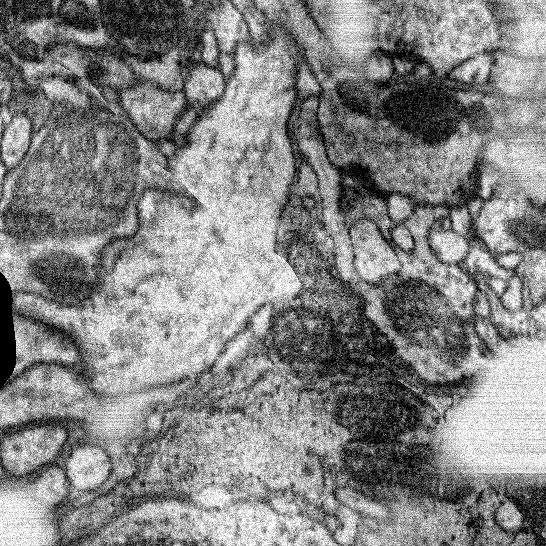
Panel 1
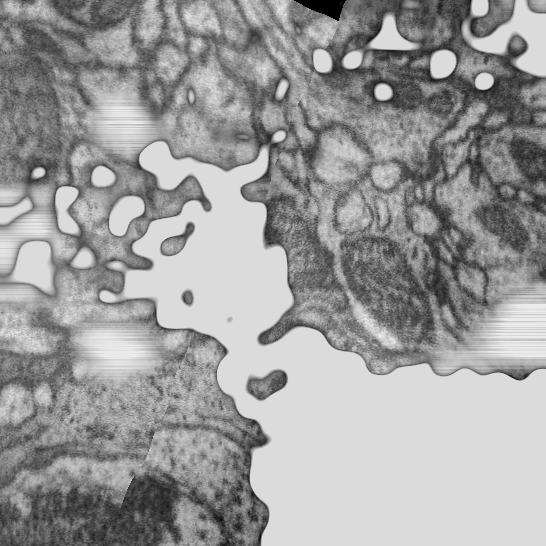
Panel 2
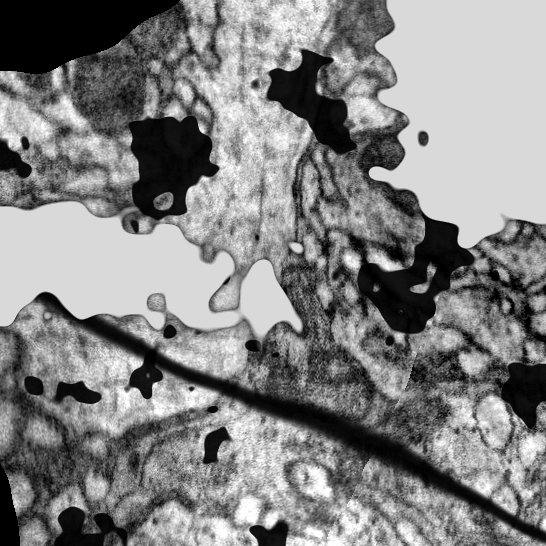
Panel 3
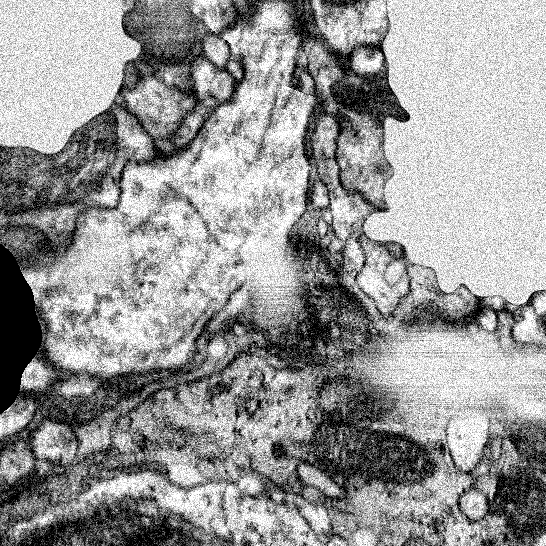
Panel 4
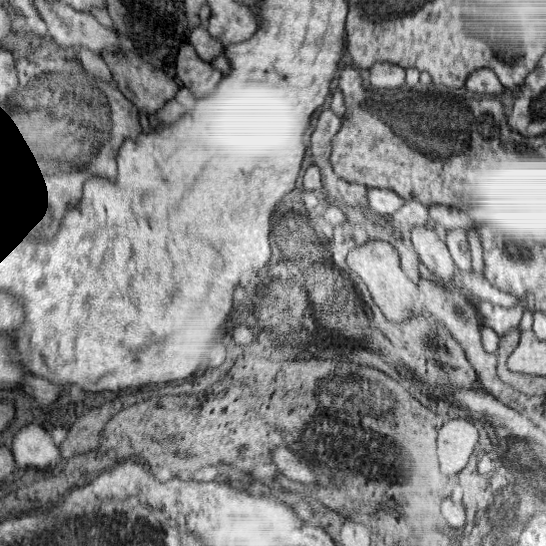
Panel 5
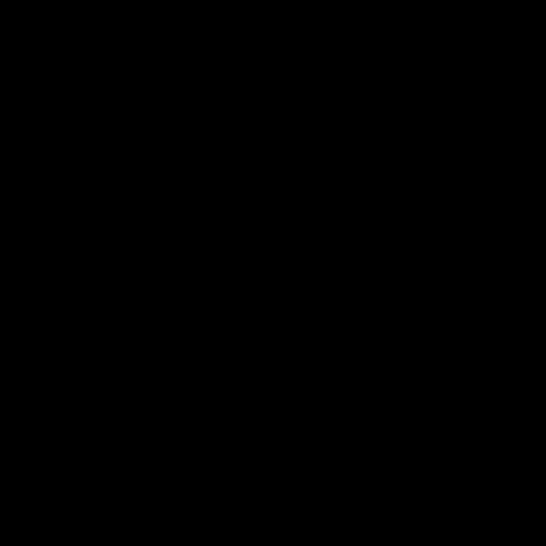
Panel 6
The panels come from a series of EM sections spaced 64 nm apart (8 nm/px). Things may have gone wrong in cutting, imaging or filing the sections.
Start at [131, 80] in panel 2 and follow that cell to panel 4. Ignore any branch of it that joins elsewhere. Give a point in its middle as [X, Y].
[160, 109]

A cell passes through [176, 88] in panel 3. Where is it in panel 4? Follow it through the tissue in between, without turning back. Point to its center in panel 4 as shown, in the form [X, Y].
[218, 50]

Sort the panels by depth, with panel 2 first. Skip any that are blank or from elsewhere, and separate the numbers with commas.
2, 1, 4, 5, 3

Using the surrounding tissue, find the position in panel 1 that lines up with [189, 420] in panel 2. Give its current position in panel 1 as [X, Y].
[255, 491]

